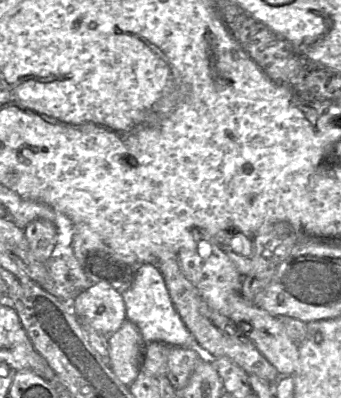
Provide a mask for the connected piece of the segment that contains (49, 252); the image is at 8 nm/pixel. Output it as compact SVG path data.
M45 219L34 220L26 226L24 234L35 260L46 263L57 254L58 234L54 223Z

